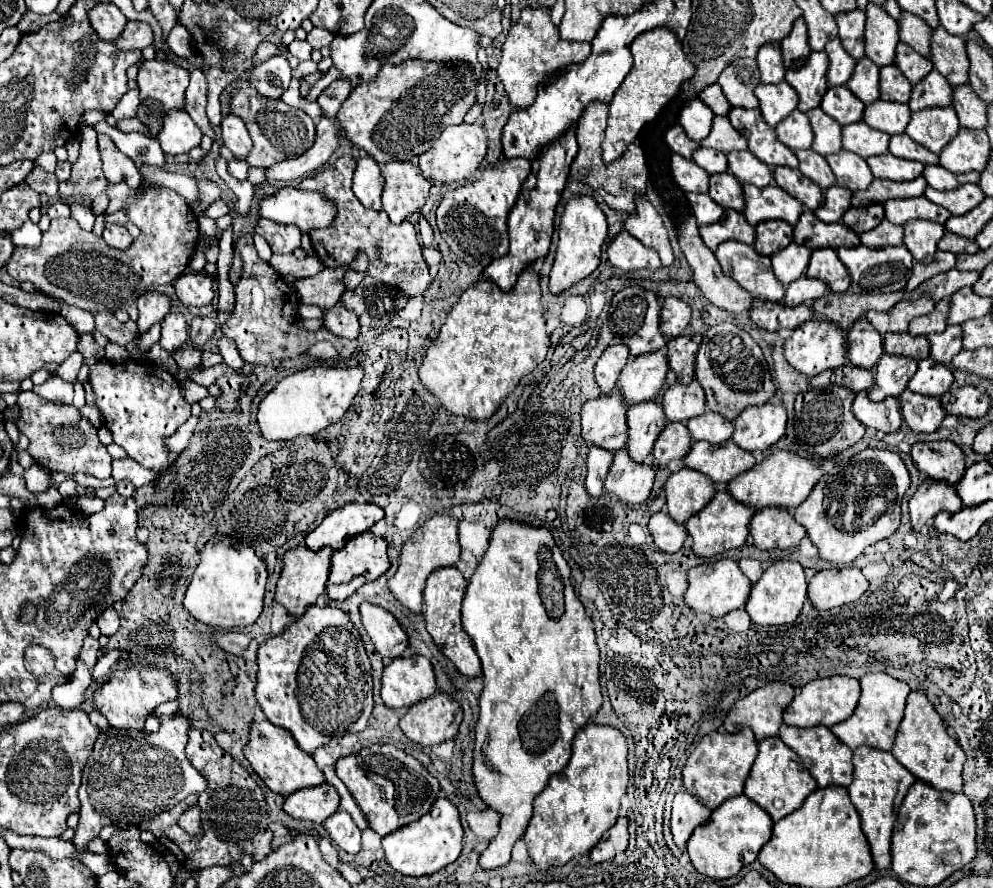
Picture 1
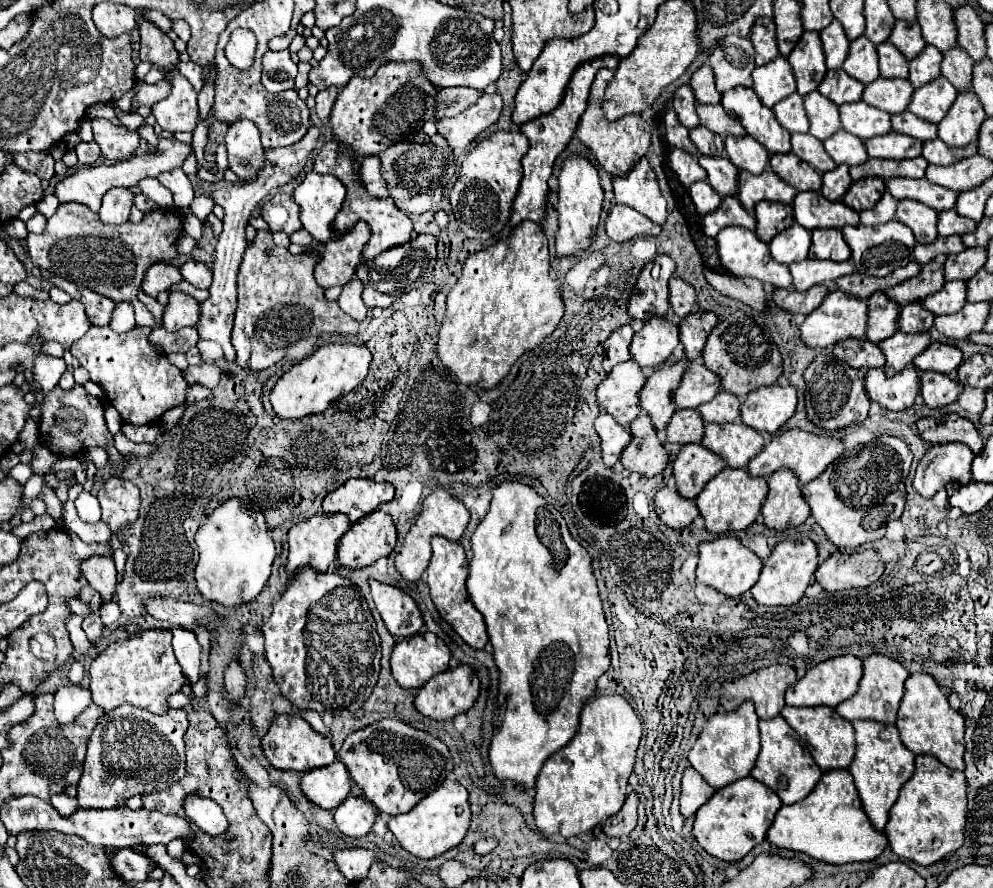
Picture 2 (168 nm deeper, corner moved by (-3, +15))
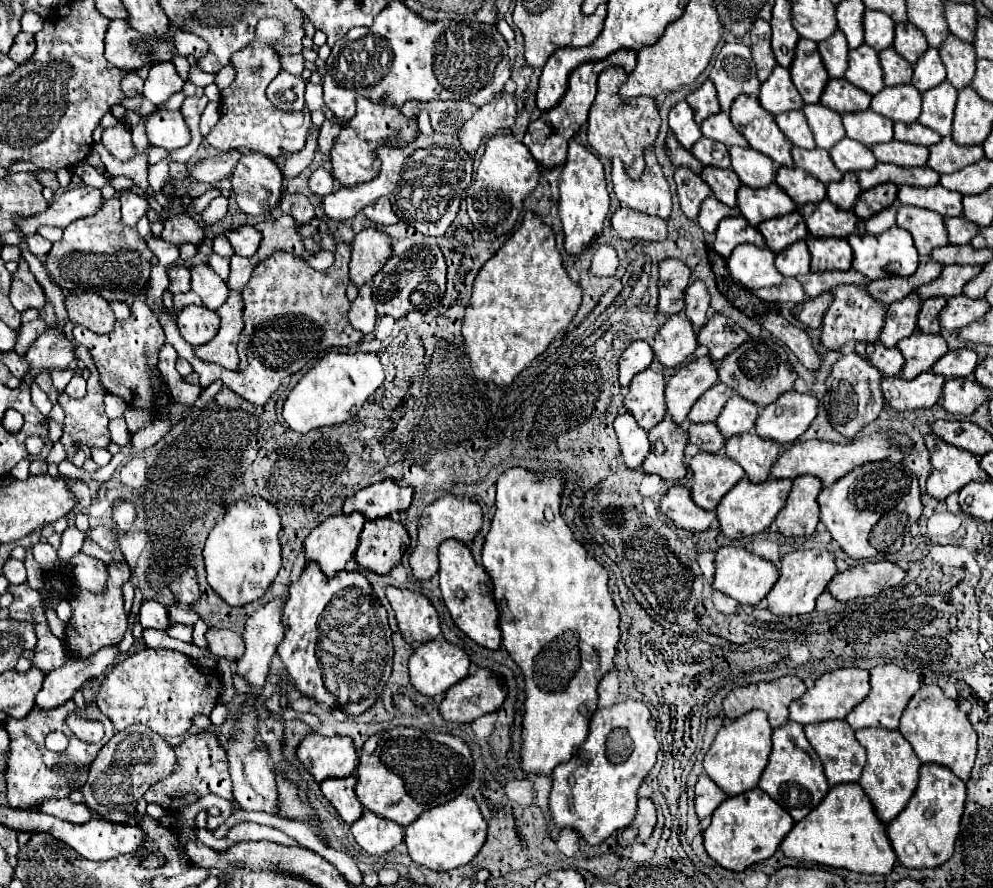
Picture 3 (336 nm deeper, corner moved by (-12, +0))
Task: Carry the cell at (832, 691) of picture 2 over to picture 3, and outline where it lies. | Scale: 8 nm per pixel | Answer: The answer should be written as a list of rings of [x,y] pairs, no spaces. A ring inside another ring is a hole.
[[[837,669],[831,673],[825,673],[821,679],[815,681],[811,689],[805,691],[805,695],[791,703],[791,719],[807,725],[807,723],[821,723],[829,719],[845,719],[853,707],[857,707],[871,691],[869,685],[869,671],[865,669]]]

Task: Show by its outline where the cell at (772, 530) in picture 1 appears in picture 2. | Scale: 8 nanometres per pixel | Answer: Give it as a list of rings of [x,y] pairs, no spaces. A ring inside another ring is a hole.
[[[782,468],[768,478],[768,496],[762,506],[764,524],[774,530],[800,526],[810,516],[810,506],[802,498],[800,480],[794,472]]]

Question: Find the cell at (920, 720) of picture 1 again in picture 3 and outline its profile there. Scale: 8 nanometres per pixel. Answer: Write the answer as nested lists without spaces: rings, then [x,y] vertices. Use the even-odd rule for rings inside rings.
[[[923,685],[909,701],[901,717],[901,735],[911,743],[921,763],[937,763],[949,767],[961,781],[969,779],[977,755],[977,733],[957,703],[943,695],[939,685]]]

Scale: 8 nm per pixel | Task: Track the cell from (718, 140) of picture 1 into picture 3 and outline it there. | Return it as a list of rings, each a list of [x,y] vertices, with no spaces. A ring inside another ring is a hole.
[[[723,111],[703,121],[701,123],[701,133],[705,137],[713,139],[713,141],[719,141],[719,143],[727,145],[727,147],[733,147],[733,145],[737,145],[737,147],[749,147],[749,143],[745,141],[745,137],[731,125],[729,115],[723,113]]]

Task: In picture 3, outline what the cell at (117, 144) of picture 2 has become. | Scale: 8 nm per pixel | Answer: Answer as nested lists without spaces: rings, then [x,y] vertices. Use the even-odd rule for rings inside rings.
[[[117,123],[115,127],[105,129],[101,143],[119,161],[129,161],[137,155],[137,149],[135,149],[133,139],[131,139],[131,131],[123,123]]]

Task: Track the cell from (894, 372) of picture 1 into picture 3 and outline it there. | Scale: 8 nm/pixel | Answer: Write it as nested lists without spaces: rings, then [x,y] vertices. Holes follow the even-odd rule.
[[[919,331],[897,343],[897,349],[903,353],[905,359],[899,373],[901,379],[913,379],[919,373],[929,371],[929,367],[933,367],[933,363],[949,351],[941,335],[925,335]]]

